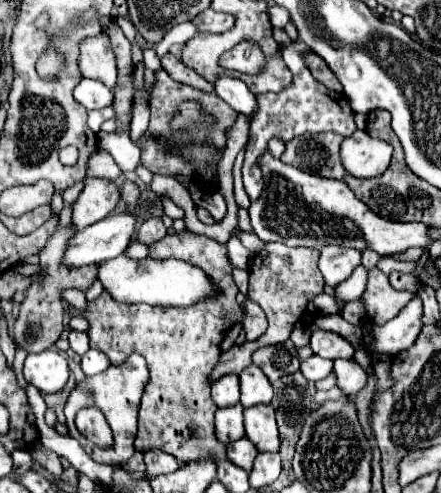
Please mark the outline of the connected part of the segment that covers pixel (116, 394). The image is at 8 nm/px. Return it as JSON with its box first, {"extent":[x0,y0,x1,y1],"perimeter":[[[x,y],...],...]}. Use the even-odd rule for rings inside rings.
{"extent":[64,355,150,465],"perimeter":[[[130,355],[122,365],[118,367],[108,367],[102,375],[94,375],[94,377],[86,377],[82,383],[78,383],[64,407],[64,415],[66,415],[66,425],[70,429],[70,437],[78,439],[82,449],[98,463],[108,463],[108,465],[124,465],[132,455],[134,455],[134,437],[136,437],[136,419],[138,419],[138,409],[140,409],[140,399],[146,387],[146,381],[150,379],[148,375],[148,367],[146,361],[140,355]],[[82,407],[98,407],[102,409],[104,417],[108,419],[112,433],[114,433],[114,445],[110,449],[98,449],[94,443],[86,441],[86,437],[80,435],[80,431],[74,425],[74,411],[80,411]]]}

